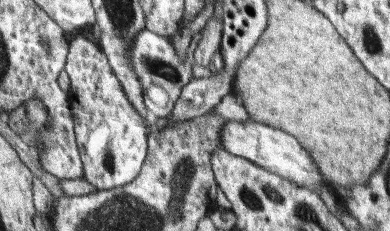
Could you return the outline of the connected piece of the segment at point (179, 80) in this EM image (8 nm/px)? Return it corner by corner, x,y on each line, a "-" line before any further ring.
144,30
135,39
135,44
130,47
130,59
132,69
136,71
140,83
142,83
143,99
152,119
166,118
172,113
174,102
180,97
182,88
194,80
194,47
189,46
186,53
186,61
176,54
176,48
172,46
170,38
154,34

